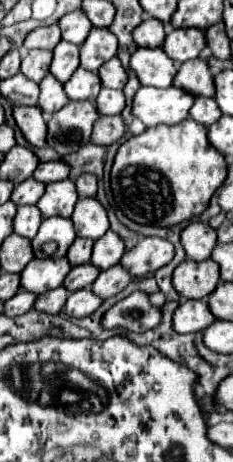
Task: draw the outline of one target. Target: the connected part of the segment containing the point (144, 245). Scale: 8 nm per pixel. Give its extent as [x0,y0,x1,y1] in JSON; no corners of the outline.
[120,238,174,278]

